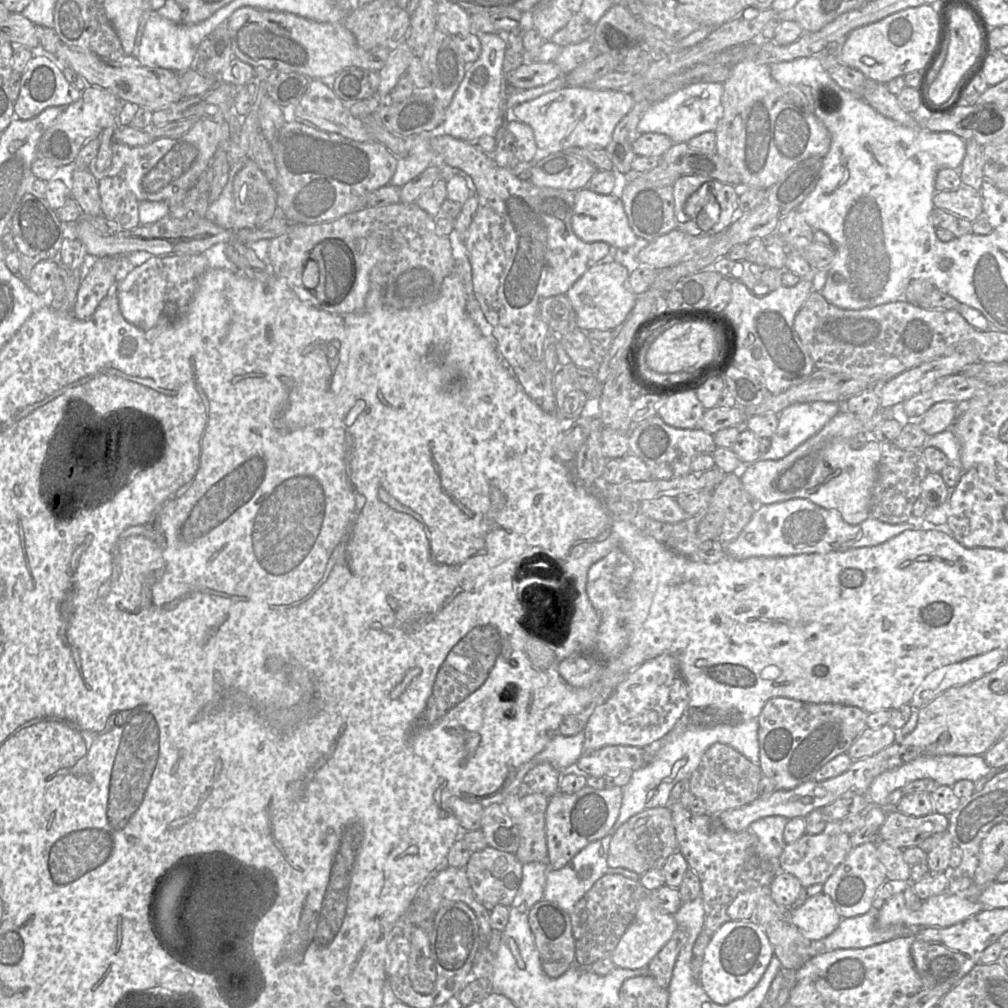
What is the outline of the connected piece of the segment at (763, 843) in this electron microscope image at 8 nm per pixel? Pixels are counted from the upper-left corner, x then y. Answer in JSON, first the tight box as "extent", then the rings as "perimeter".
{"extent":[748,815,788,873],"perimeter":[[[780,815],[767,816],[752,822],[748,828],[758,838],[758,855],[773,865],[775,873],[781,871],[779,857],[786,845],[783,832],[788,820]]]}

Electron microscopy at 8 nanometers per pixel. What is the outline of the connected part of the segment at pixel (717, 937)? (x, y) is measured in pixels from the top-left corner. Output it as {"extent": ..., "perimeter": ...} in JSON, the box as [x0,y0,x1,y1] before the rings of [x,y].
{"extent":[699,920,773,1004],"perimeter":[[[729,920],[711,936],[699,972],[699,983],[711,1000],[717,1004],[728,1004],[756,986],[773,956],[772,944],[756,921]]]}

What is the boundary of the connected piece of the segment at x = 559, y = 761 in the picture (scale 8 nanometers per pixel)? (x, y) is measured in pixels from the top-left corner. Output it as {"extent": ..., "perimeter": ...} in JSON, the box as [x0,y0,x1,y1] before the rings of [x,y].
{"extent":[503,731,584,797],"perimeter":[[[584,731],[574,736],[562,736],[556,733],[546,748],[518,770],[515,778],[503,790],[503,797],[516,793],[527,773],[541,763],[550,763],[559,771],[575,764],[583,754],[584,741]]]}

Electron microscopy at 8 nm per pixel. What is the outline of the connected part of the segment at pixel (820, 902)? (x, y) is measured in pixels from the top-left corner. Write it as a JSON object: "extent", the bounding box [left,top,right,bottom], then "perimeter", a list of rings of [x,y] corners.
{"extent":[792,892,841,941],"perimeter":[[[823,892],[792,910],[794,924],[811,941],[826,938],[837,928],[841,919],[832,899]]]}

